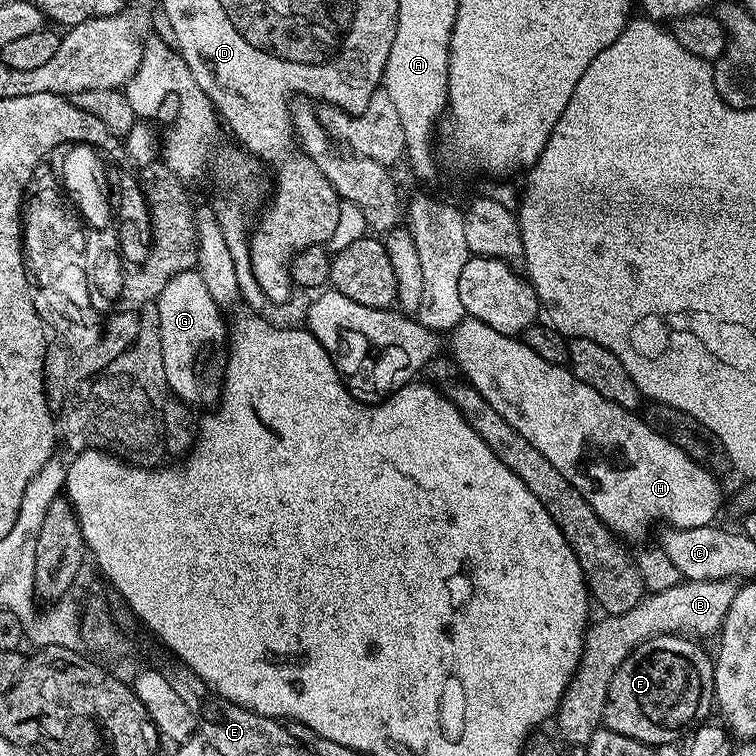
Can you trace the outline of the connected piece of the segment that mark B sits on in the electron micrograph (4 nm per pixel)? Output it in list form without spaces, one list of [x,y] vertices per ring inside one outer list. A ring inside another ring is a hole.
[[[684,580],[679,583],[672,584],[653,596],[652,593],[645,595],[633,608],[626,610],[626,614],[601,615],[601,620],[596,624],[600,632],[587,633],[580,665],[576,667],[576,675],[568,684],[557,709],[558,726],[574,726],[576,746],[587,745],[596,729],[603,725],[610,682],[618,666],[639,644],[661,634],[679,634],[685,638],[715,637],[723,628],[726,610],[730,610],[730,602],[734,602],[737,581]]]

